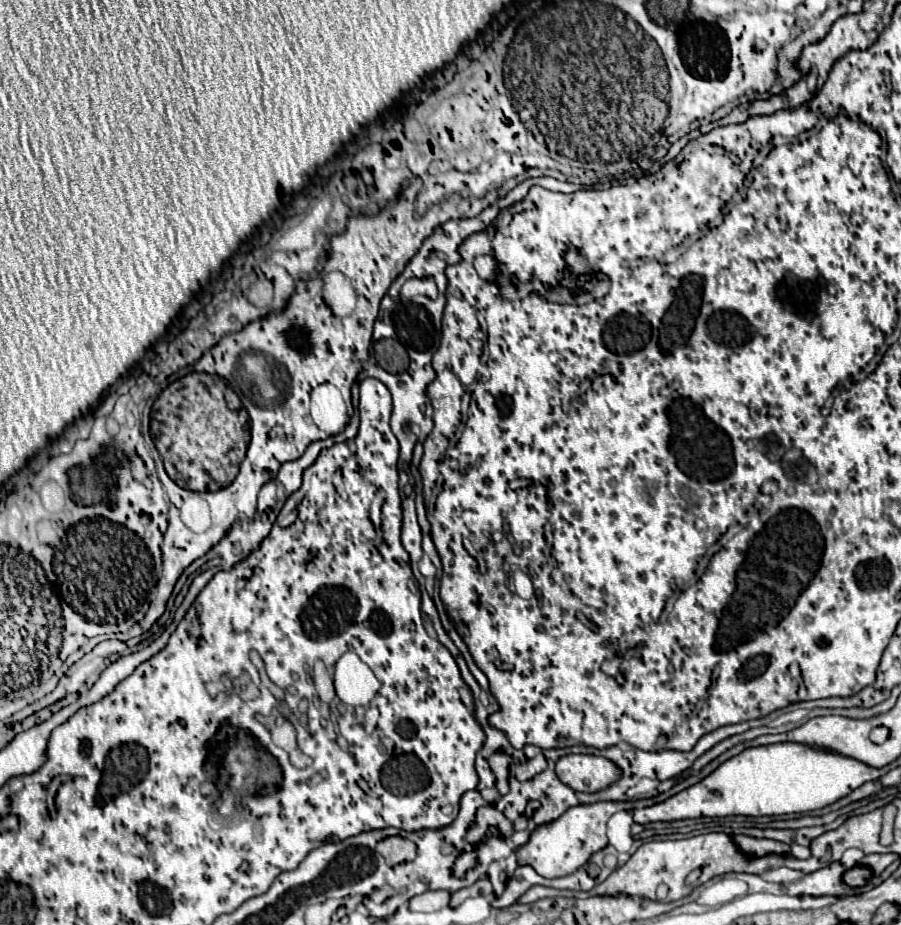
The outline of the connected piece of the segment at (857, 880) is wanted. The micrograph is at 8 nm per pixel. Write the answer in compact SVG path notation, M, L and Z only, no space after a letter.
M854 867L844 873L844 883L848 887L864 887L870 877L872 877L872 871L868 867Z

